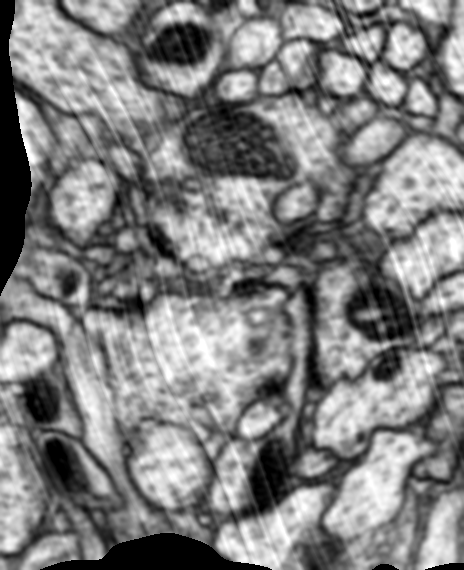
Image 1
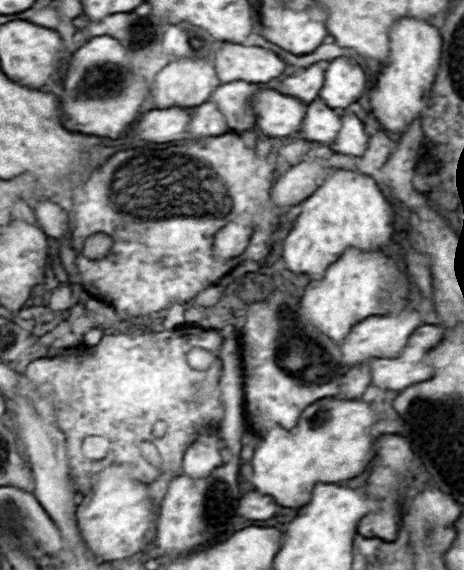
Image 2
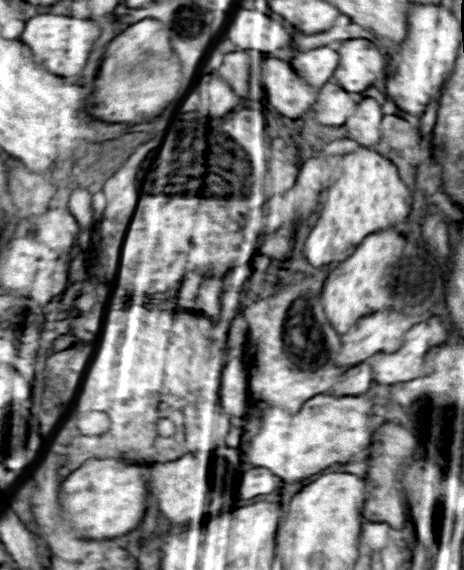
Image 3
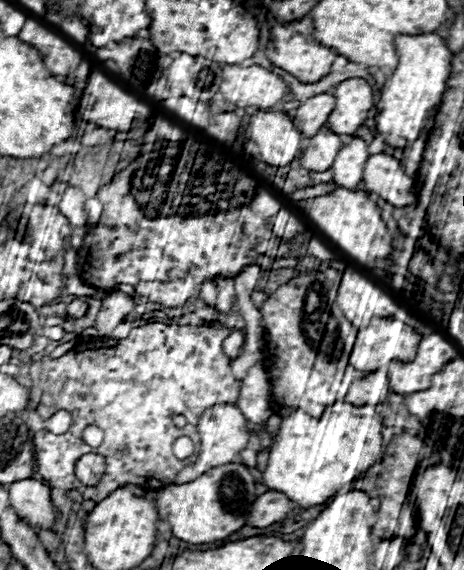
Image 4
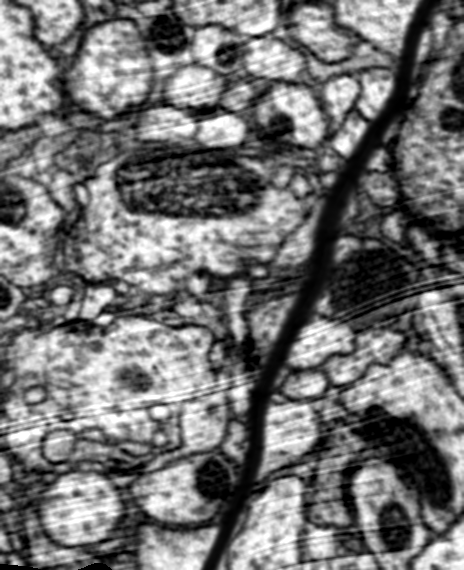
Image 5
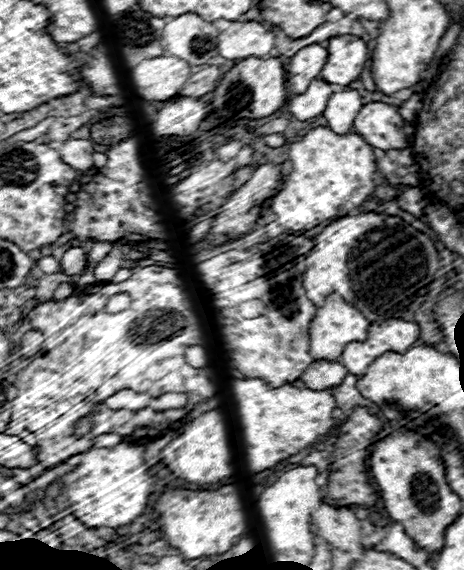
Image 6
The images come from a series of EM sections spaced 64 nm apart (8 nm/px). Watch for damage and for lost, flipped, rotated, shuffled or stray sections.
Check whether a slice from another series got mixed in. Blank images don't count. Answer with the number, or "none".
none

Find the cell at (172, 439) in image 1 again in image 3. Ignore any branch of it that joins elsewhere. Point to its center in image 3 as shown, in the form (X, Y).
(103, 499)

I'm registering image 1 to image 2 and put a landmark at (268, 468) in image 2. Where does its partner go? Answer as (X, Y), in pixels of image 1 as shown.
(328, 420)

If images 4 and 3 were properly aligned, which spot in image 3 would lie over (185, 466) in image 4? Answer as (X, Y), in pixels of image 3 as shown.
(169, 445)

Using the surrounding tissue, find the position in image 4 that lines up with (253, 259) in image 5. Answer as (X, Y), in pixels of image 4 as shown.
(255, 246)

